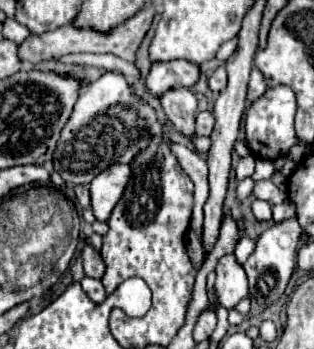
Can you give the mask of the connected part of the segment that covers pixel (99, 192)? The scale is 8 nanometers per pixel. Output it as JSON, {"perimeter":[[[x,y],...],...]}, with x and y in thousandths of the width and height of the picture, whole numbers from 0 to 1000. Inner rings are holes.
{"perimeter":[[[363,470],[325,499],[312,499],[287,527],[287,596],[306,619],[306,630],[338,636],[357,596],[369,590],[376,567],[389,562],[401,527],[414,510],[414,476],[401,470]]]}

